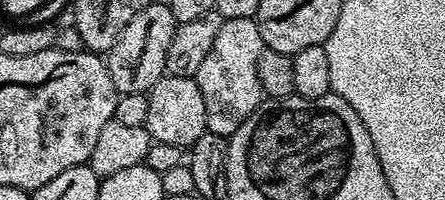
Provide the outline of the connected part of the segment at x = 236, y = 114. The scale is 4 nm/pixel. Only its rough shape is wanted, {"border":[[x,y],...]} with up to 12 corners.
{"border":[[255,18],[223,20],[196,78],[208,133],[263,101]]}

